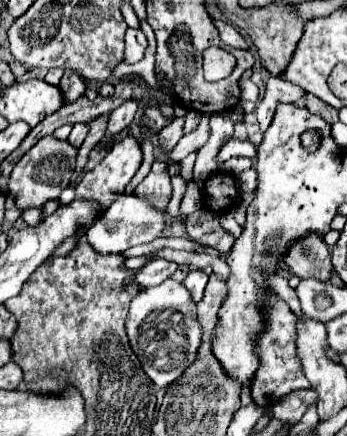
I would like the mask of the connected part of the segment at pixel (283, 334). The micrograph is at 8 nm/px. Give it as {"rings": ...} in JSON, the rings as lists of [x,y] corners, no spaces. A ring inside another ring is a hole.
{"rings":[[[270,294],[264,298],[262,310],[268,318],[268,324],[258,342],[260,366],[252,380],[252,398],[258,406],[270,408],[284,394],[294,392],[294,390],[308,390],[310,386],[308,386],[308,378],[304,378],[304,372],[300,370],[300,358],[296,358],[296,322],[298,322],[298,318],[288,308],[288,304],[282,298],[278,298],[276,294]]]}

